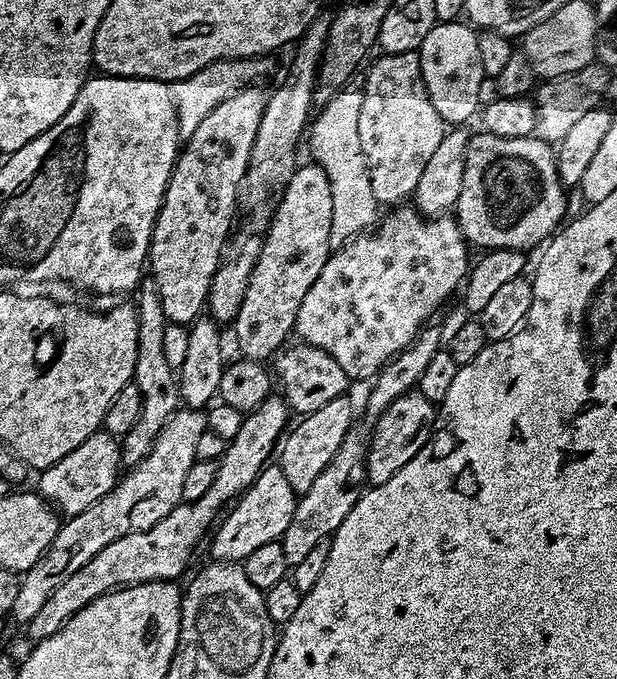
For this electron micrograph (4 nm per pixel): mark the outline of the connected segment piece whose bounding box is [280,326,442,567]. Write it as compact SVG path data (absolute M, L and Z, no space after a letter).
M432 327L422 328L419 335L416 336L415 343L400 352L374 378L371 385L373 388L366 400L366 416L362 420L357 419L352 424L338 448L338 454L330 460L330 465L326 466L321 474L318 474L309 490L301 493L301 496L297 499L294 515L290 518L290 523L286 526L286 530L280 539L283 549L286 550L286 560L289 567L298 565L310 554L311 550L314 550L318 542L331 537L338 526L345 521L346 514L356 505L367 477L368 444L377 417L385 412L386 406L394 398L411 391L419 383L423 371L426 370L427 363L441 349L440 332Z

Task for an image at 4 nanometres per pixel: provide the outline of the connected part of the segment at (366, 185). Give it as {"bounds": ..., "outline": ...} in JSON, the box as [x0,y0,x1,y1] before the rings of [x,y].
{"bounds":[306,86,378,249],"outline":[[[345,86],[315,113],[310,124],[310,135],[306,144],[312,147],[311,159],[326,170],[330,178],[330,194],[334,198],[334,218],[330,218],[330,242],[333,249],[338,249],[349,240],[369,231],[377,223],[378,205],[374,198],[374,186],[370,186],[370,170],[366,166],[366,154],[362,154],[362,141],[358,138],[358,114],[362,111],[362,91],[359,87]]]}

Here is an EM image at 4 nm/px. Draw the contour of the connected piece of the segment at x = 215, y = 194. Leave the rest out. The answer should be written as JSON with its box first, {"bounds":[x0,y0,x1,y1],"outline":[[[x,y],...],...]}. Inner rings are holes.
{"bounds":[147,86,269,326],"outline":[[[260,86],[238,90],[233,96],[226,98],[226,102],[214,106],[214,110],[210,110],[206,118],[202,118],[198,130],[194,130],[194,134],[183,141],[164,191],[160,213],[156,215],[147,259],[151,283],[155,284],[160,296],[164,317],[171,323],[188,326],[205,311],[212,279],[220,269],[220,261],[233,231],[232,215],[236,212],[236,195],[239,192],[241,195],[242,192],[244,175],[250,162],[250,150],[254,146],[254,134],[258,134],[268,97],[269,93],[263,92]]]}

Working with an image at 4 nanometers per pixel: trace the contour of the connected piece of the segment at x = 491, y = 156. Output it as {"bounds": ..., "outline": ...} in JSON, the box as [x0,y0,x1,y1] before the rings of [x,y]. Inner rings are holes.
{"bounds":[454,130,568,250],"outline":[[[483,130],[477,133],[468,137],[462,194],[458,194],[454,209],[464,239],[469,245],[477,244],[480,250],[529,250],[535,244],[543,245],[561,227],[568,208],[553,145],[535,134],[526,138],[498,138],[498,134]]]}

